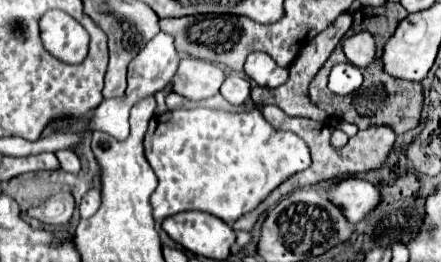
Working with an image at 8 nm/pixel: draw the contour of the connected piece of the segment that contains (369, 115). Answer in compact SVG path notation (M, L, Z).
M338 45L334 49L330 59L324 63L324 67L312 79L310 99L316 107L326 111L330 117L358 125L358 129L366 129L372 125L388 125L390 129L394 129L396 135L402 135L418 125L420 111L422 111L422 85L420 83L410 83L410 81L402 81L402 79L394 79L390 75L384 75L384 71L380 67L380 59L376 59L370 67L362 69L364 85L360 87L360 95L342 97L342 95L336 95L328 89L328 71L340 61L346 61L346 57L342 53L342 45Z

